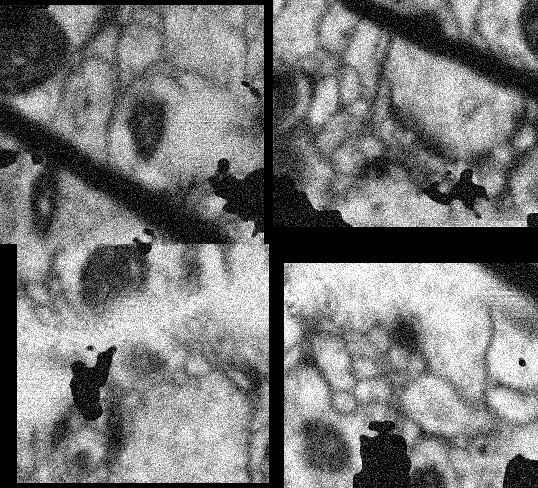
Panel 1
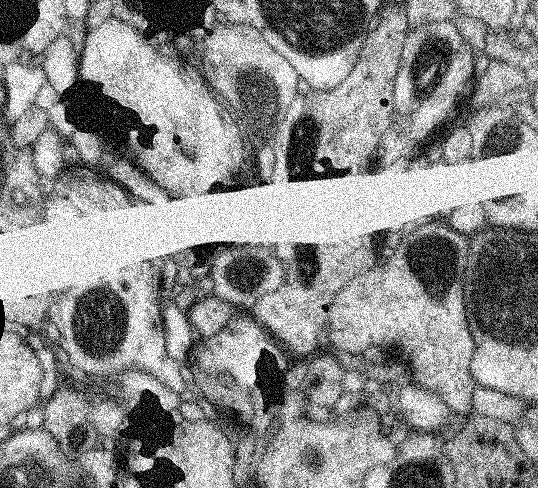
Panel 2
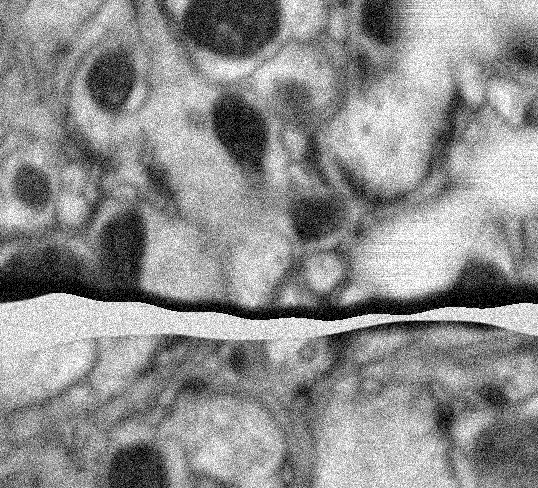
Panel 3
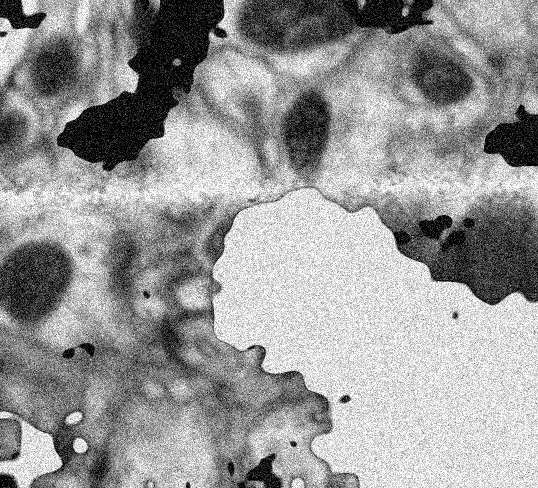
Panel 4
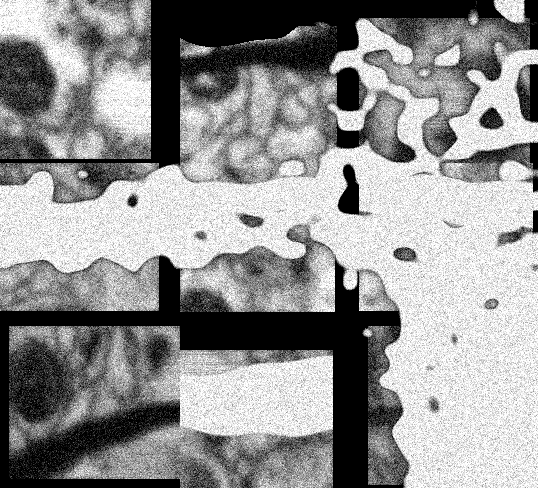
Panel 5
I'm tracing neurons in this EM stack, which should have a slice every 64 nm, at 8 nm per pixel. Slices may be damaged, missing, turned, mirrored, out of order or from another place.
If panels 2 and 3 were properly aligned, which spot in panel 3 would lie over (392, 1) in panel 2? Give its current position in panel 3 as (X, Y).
(156, 13)

